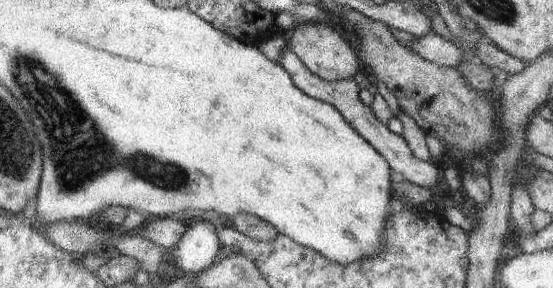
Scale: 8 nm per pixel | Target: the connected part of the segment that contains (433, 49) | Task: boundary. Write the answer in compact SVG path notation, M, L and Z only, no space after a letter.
M436 33L411 41L410 48L421 58L438 64L438 66L458 67L464 54L456 48L453 42L448 41Z

